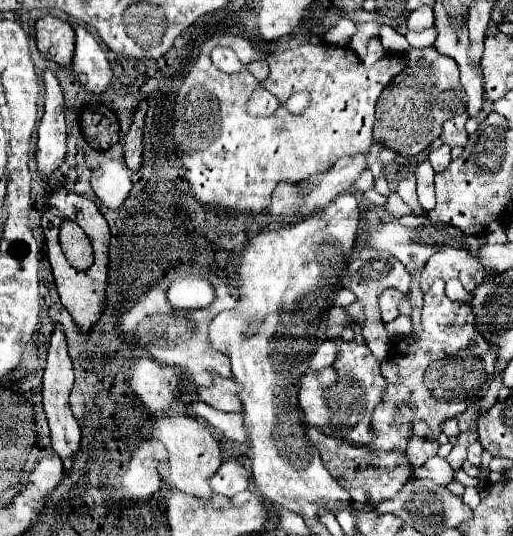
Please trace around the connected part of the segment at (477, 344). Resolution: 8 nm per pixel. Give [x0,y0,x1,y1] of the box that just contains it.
[366,281,496,453]

